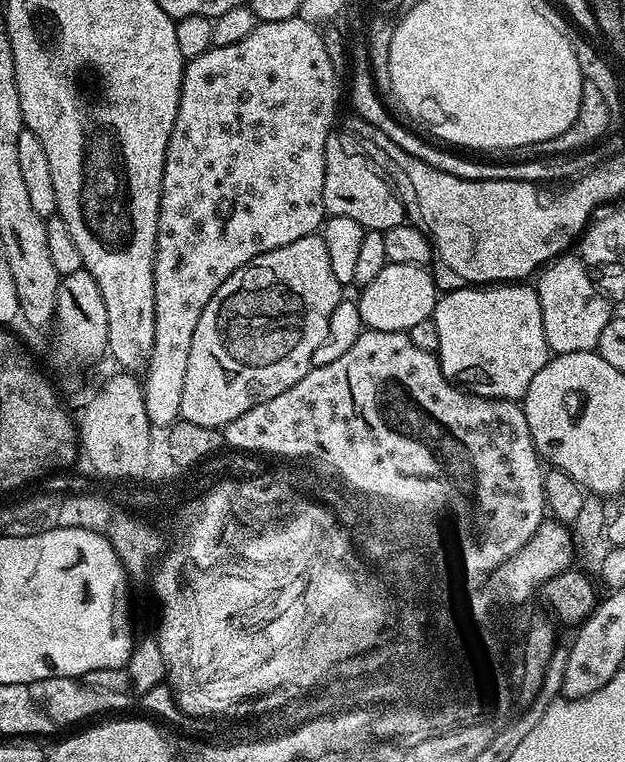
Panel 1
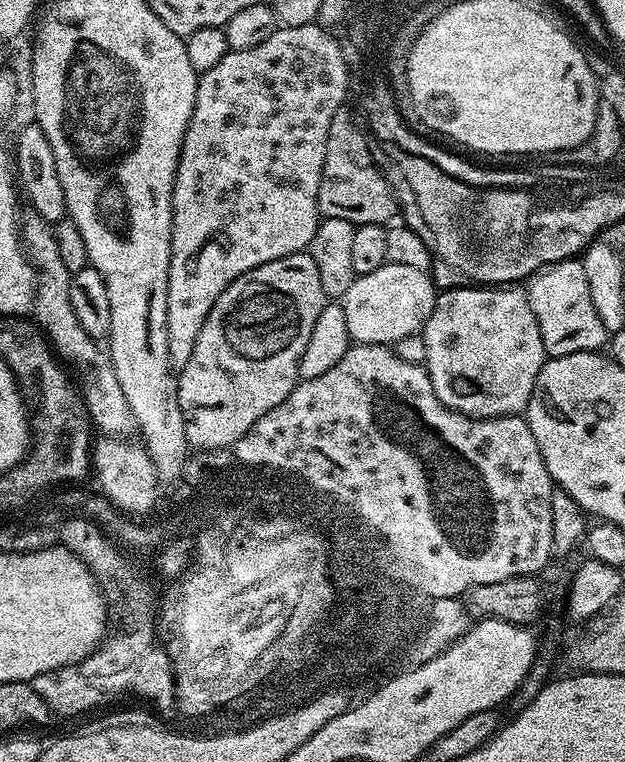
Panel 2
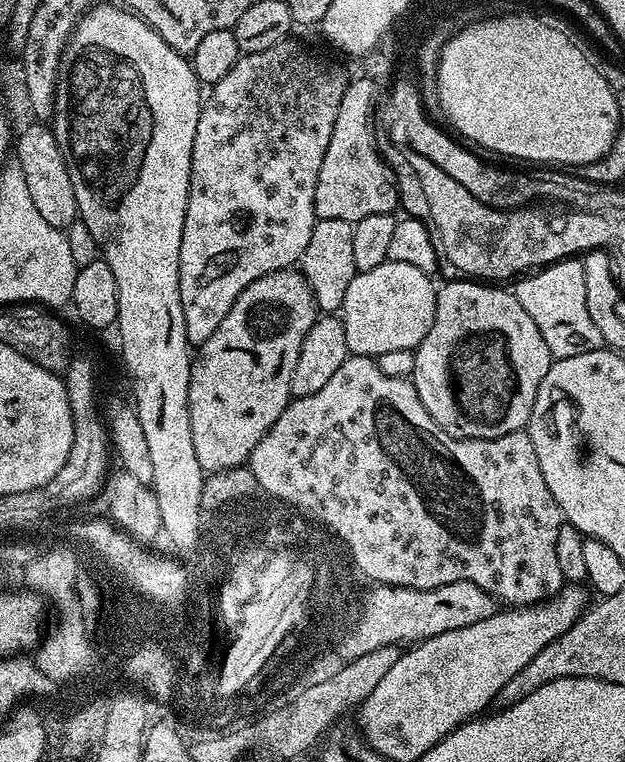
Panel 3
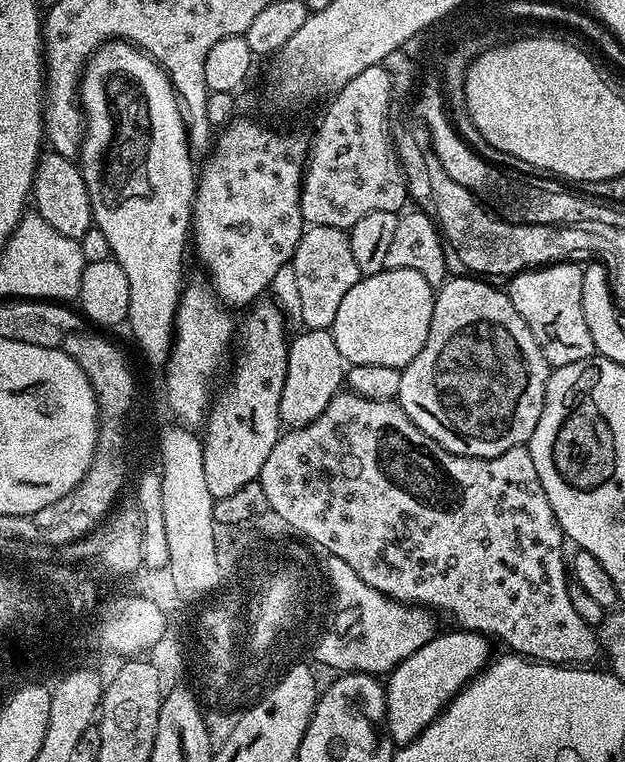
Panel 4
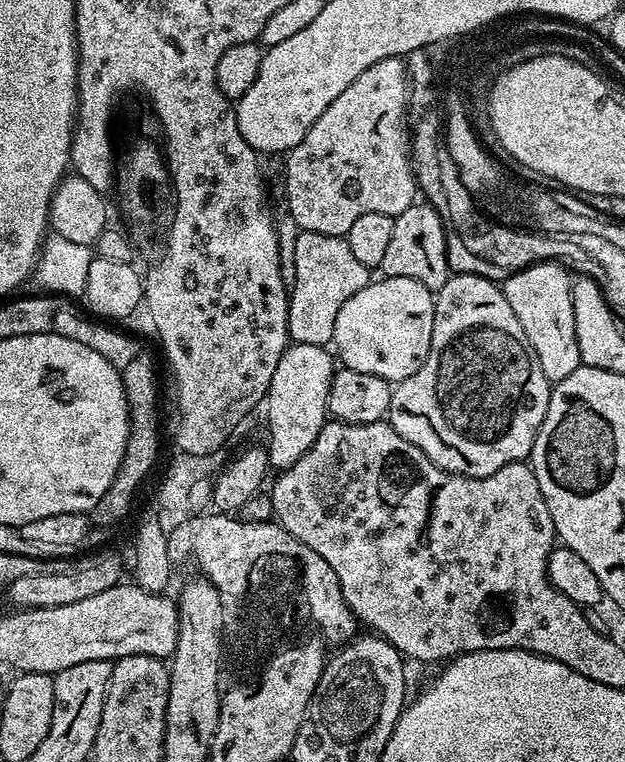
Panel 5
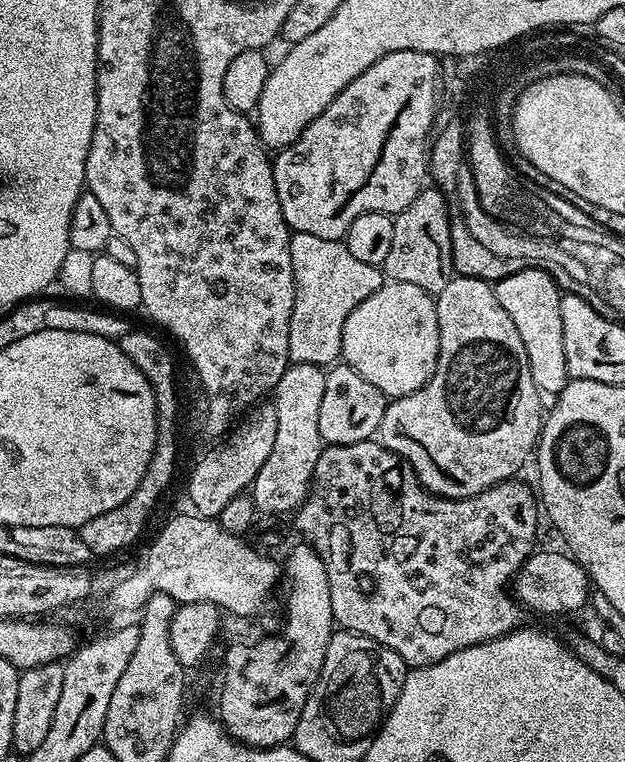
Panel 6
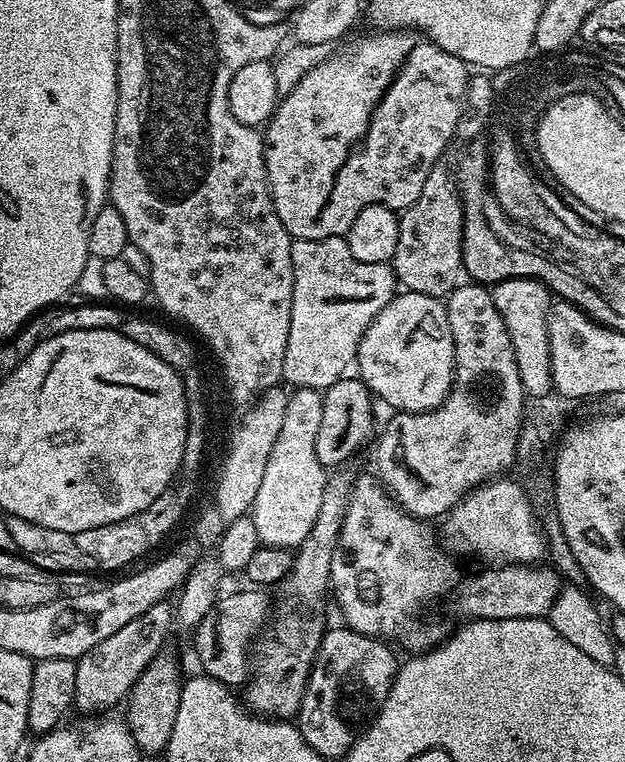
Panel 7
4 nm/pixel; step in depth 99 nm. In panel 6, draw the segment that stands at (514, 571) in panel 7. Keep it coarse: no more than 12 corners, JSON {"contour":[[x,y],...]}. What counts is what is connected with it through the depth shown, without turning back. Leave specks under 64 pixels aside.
{"contour":[[567,551],[532,553],[510,585],[525,609],[576,612],[590,600]]}

